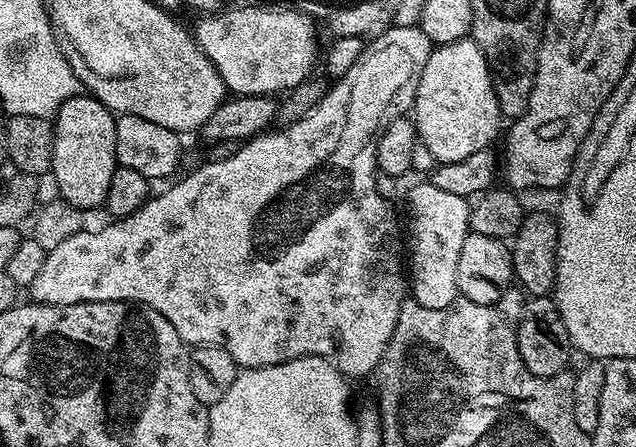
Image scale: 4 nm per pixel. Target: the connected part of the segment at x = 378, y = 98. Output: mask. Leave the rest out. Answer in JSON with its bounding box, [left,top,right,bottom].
[27,25,435,379]

